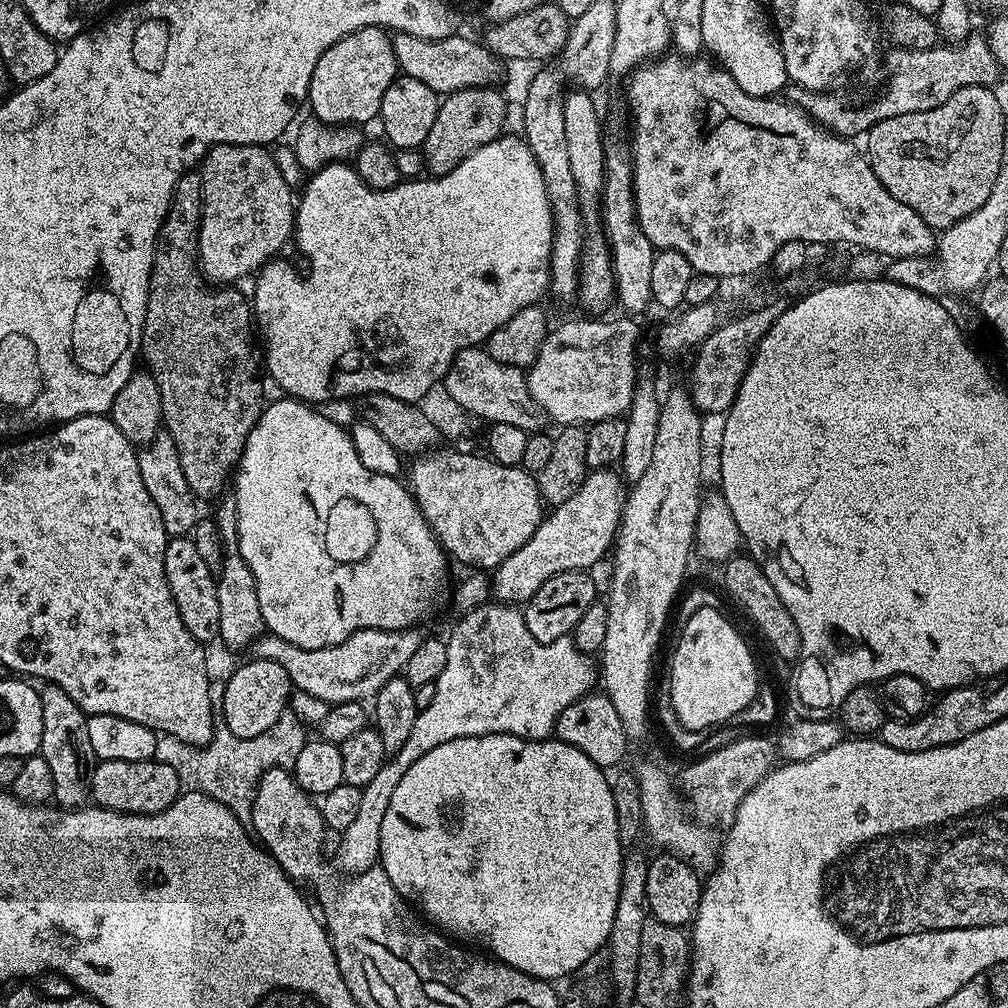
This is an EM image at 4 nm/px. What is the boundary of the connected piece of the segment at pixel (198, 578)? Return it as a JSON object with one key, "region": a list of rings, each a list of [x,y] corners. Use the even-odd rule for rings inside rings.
{"region":[[[188,536],[171,537],[164,555],[164,569],[166,570],[166,582],[170,586],[170,594],[174,598],[174,606],[178,606],[178,614],[182,614],[182,626],[186,626],[186,630],[190,630],[190,634],[195,640],[215,641],[220,634],[216,576],[198,554],[195,539]]]}

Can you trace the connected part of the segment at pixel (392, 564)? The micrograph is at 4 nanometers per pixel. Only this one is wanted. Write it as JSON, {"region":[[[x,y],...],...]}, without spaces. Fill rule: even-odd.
{"region":[[[280,398],[267,405],[261,412],[258,422],[250,430],[248,441],[240,455],[240,463],[234,472],[234,488],[236,484],[236,509],[238,510],[238,546],[239,554],[250,566],[250,574],[254,574],[254,582],[258,586],[258,606],[262,606],[264,627],[278,638],[286,638],[299,648],[306,650],[322,650],[340,644],[350,634],[363,628],[378,630],[394,630],[400,632],[404,628],[415,628],[432,612],[440,591],[444,588],[444,579],[448,576],[449,557],[446,555],[436,535],[432,533],[424,515],[412,498],[412,493],[397,477],[372,473],[359,461],[355,452],[351,435],[343,427],[335,425],[321,414],[313,405],[295,398]]]}

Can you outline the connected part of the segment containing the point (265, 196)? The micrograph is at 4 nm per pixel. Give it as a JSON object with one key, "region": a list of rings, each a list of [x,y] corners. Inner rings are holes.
{"region":[[[216,144],[204,156],[198,165],[198,171],[202,178],[202,190],[204,191],[204,211],[200,217],[198,225],[198,239],[196,241],[196,250],[200,262],[200,271],[207,283],[213,286],[232,286],[243,276],[251,277],[253,274],[259,273],[265,264],[269,263],[284,248],[287,240],[291,241],[294,236],[296,226],[296,204],[294,203],[294,189],[288,185],[286,178],[282,178],[282,170],[278,170],[278,166],[274,162],[271,151],[267,147],[259,144]]]}

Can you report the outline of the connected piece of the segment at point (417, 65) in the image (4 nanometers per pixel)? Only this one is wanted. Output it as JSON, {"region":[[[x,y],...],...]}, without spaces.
{"region":[[[397,32],[392,36],[396,67],[403,75],[426,82],[438,94],[457,92],[463,88],[487,88],[497,83],[501,61],[495,52],[485,48],[479,39],[467,40],[464,34],[441,40],[414,38],[414,34]]]}

